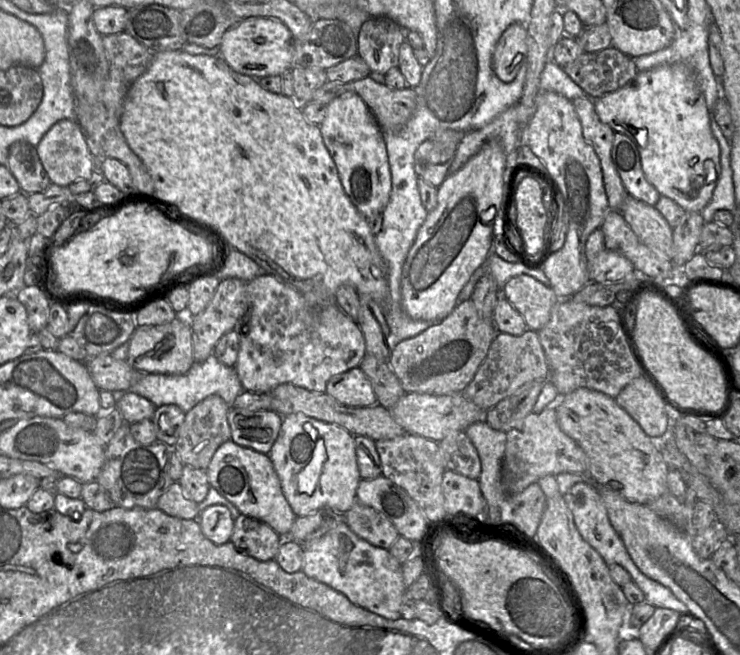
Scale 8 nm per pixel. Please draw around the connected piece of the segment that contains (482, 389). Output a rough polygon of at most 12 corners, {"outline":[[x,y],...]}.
{"outline":[[538,331],[498,332],[462,393],[487,411],[548,379]]}

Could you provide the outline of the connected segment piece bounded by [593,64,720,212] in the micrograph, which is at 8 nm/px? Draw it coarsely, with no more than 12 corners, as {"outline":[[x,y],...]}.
{"outline":[[692,69],[641,71],[593,100],[645,177],[701,212],[720,148]]}

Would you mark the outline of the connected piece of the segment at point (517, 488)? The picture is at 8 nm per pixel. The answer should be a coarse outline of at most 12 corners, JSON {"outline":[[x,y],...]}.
{"outline":[[555,404],[507,434],[505,490],[545,475],[588,474]]}

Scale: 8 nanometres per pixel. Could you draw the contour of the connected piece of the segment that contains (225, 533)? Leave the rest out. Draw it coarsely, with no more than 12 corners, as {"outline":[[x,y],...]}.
{"outline":[[223,505],[198,516],[214,544],[231,542],[235,519]]}

